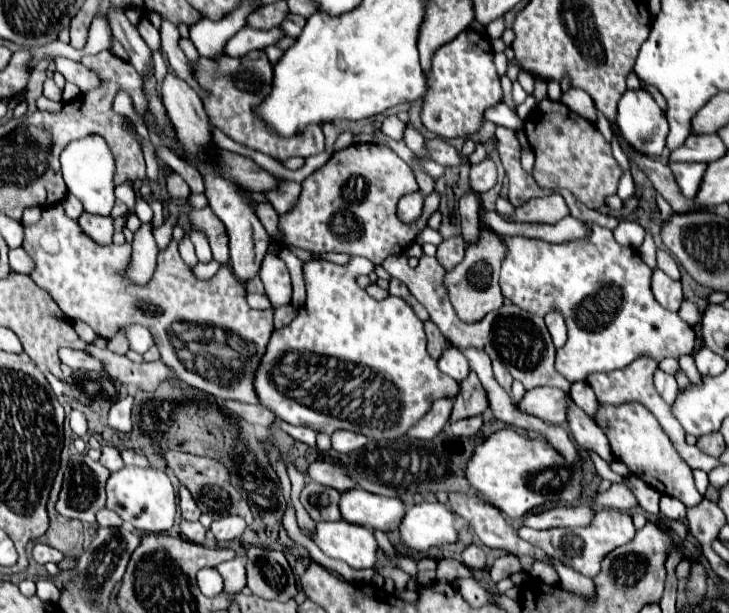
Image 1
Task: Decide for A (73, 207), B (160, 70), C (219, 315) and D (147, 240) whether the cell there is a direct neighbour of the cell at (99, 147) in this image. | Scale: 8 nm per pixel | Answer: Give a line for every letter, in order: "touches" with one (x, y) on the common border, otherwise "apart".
A: touches (78, 199)
B: apart
C: touches (97, 214)
D: apart

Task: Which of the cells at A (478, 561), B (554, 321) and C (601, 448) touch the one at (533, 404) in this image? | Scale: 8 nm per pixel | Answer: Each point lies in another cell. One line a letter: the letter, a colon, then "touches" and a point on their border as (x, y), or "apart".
A: apart
B: apart
C: touches (566, 411)

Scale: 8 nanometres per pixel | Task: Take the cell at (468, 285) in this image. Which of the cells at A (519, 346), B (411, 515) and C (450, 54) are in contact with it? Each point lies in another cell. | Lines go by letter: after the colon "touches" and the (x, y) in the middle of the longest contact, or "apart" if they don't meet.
A: touches (455, 309)
B: apart
C: apart

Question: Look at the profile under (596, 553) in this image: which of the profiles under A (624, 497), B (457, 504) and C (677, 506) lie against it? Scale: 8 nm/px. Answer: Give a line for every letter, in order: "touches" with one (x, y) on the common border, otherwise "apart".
A: touches (614, 509)
B: touches (532, 544)
C: apart

